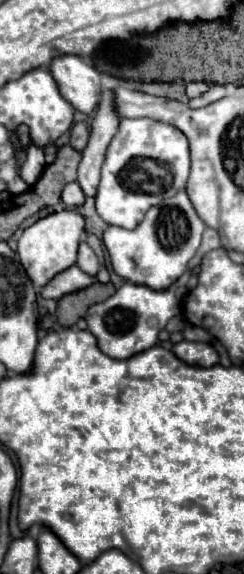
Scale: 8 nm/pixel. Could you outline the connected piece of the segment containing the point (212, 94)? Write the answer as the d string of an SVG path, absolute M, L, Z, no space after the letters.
M211 84L205 94L201 94L201 96L197 96L197 98L191 98L191 100L189 100L189 108L203 108L203 106L207 106L207 104L211 104L211 102L221 100L225 94L227 94L227 92L225 92L225 86L221 86L221 84Z

